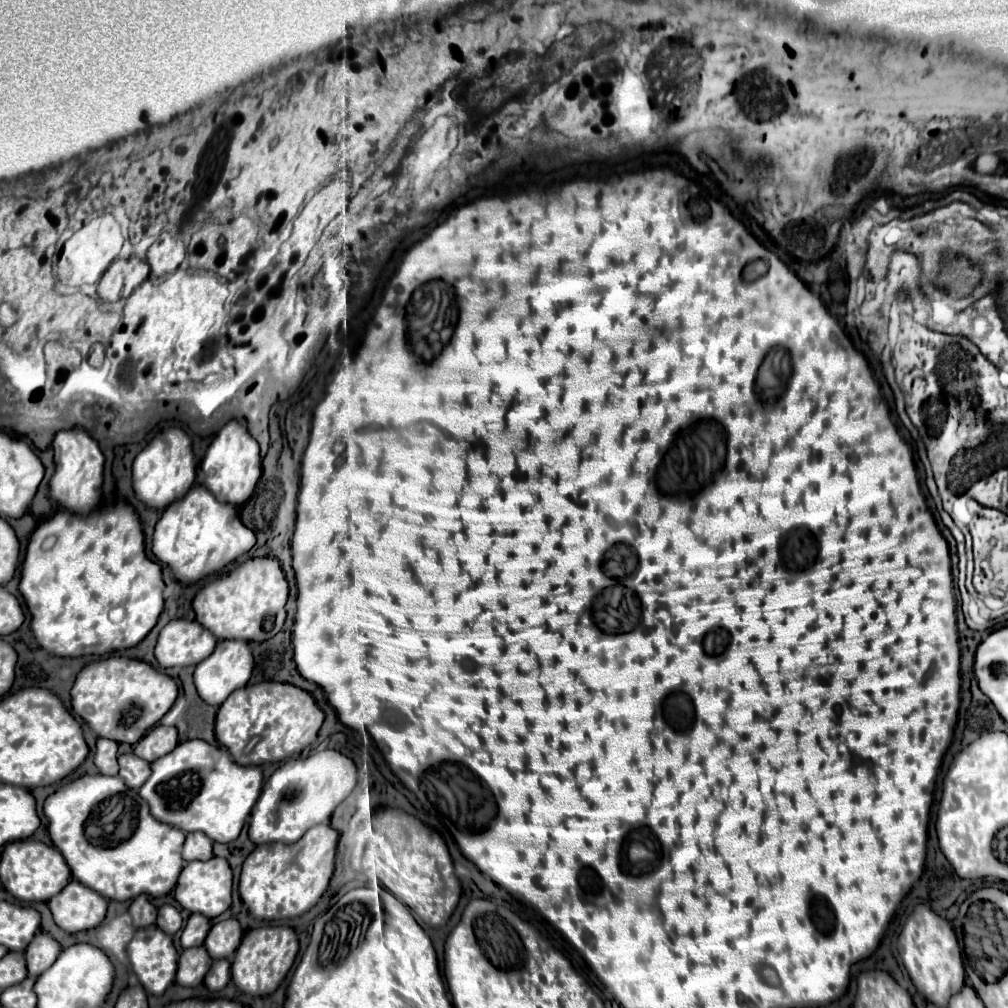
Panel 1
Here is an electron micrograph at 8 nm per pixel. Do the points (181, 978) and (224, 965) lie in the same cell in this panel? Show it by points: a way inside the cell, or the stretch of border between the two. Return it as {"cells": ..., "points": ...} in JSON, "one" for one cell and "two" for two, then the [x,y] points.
{"cells":"two","points":[[203,983],[205,975],[208,973],[209,967],[212,965],[213,960]]}

